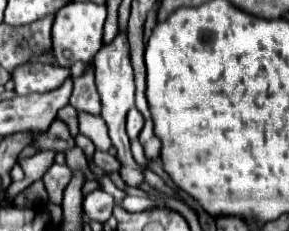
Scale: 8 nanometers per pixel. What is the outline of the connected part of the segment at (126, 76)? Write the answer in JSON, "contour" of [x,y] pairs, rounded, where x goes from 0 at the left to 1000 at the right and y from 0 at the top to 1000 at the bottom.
{"contour":[[[412,134],[405,160],[356,195],[322,264],[329,290],[329,359],[336,359],[336,394],[349,411],[349,506],[363,515],[370,550],[377,550],[377,593],[391,636],[405,645],[405,688],[419,697],[419,740],[412,758],[426,766],[426,784],[453,810],[474,810],[481,792],[495,792],[495,723],[467,706],[460,671],[453,671],[453,636],[446,636],[446,593],[433,576],[433,506],[439,481],[453,472],[453,455],[467,446],[467,342],[460,342],[460,290],[453,290],[453,221],[446,221],[446,177],[439,177],[439,143]]]}

